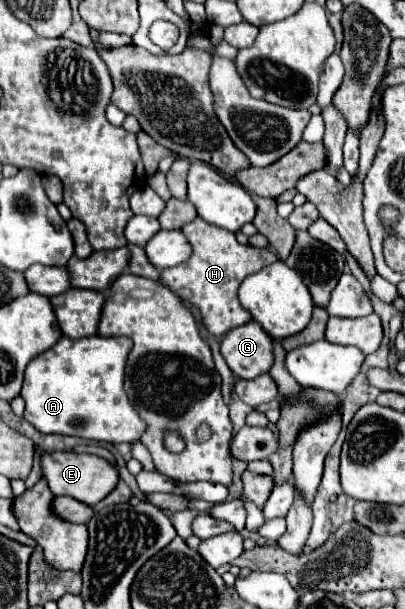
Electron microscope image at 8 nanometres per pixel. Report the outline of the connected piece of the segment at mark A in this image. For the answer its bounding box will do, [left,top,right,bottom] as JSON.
[22,337,144,443]

